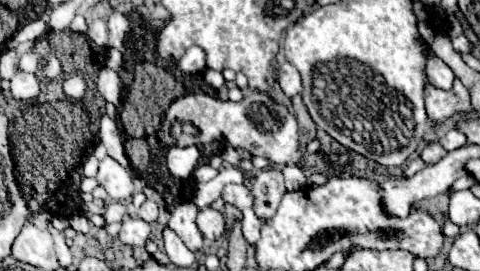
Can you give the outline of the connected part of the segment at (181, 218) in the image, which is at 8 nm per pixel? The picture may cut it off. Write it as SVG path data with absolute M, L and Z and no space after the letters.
M188 201L188 203L180 203L168 221L168 227L182 239L182 243L192 251L198 253L204 245L204 237L196 225L196 215L198 215L198 207Z

